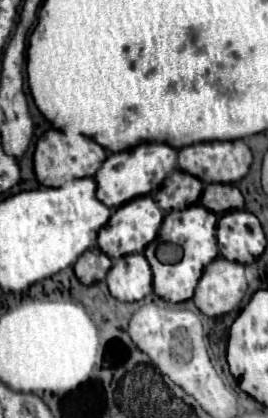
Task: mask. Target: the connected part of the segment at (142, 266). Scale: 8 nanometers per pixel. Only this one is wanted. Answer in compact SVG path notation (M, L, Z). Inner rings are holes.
M129 254L115 260L107 274L107 286L113 298L123 302L139 302L153 292L153 276L143 254Z

